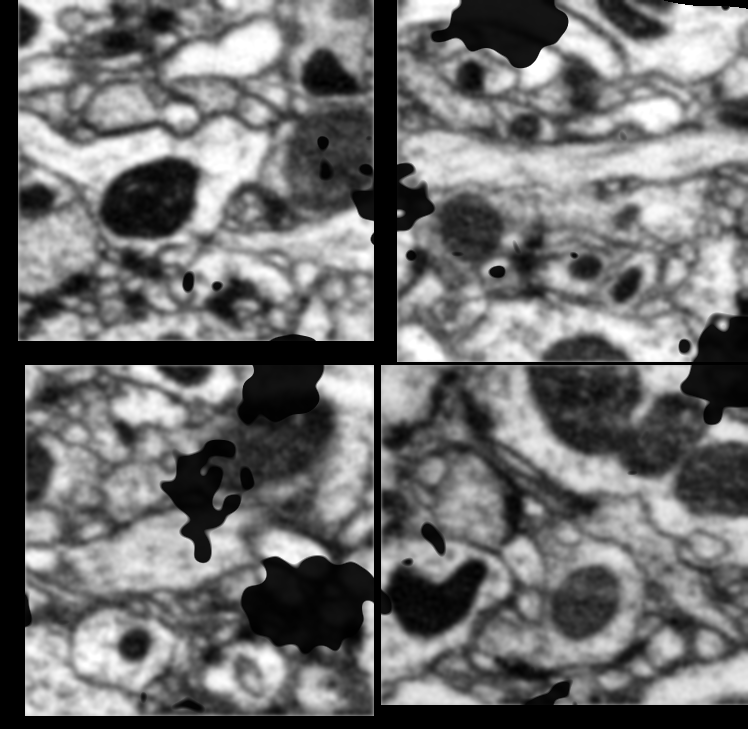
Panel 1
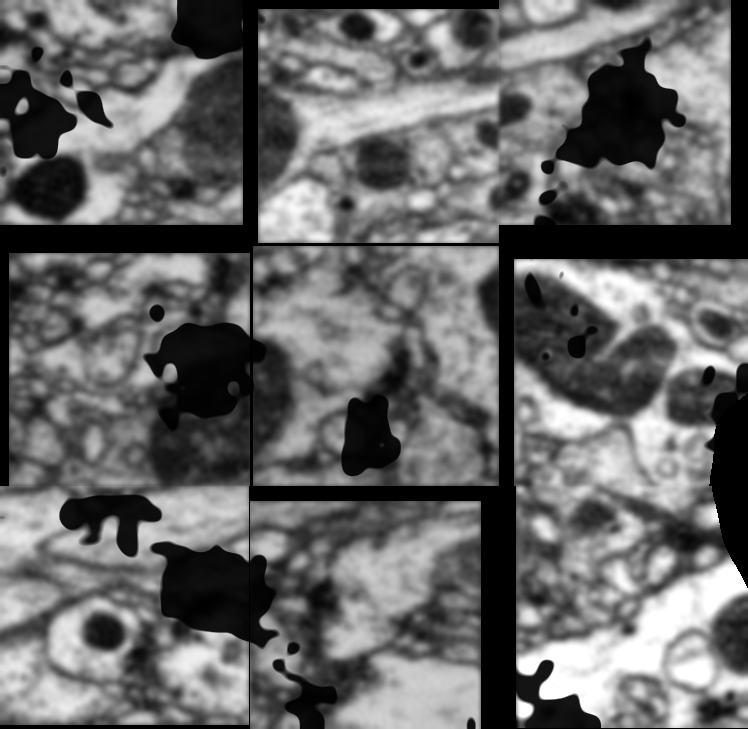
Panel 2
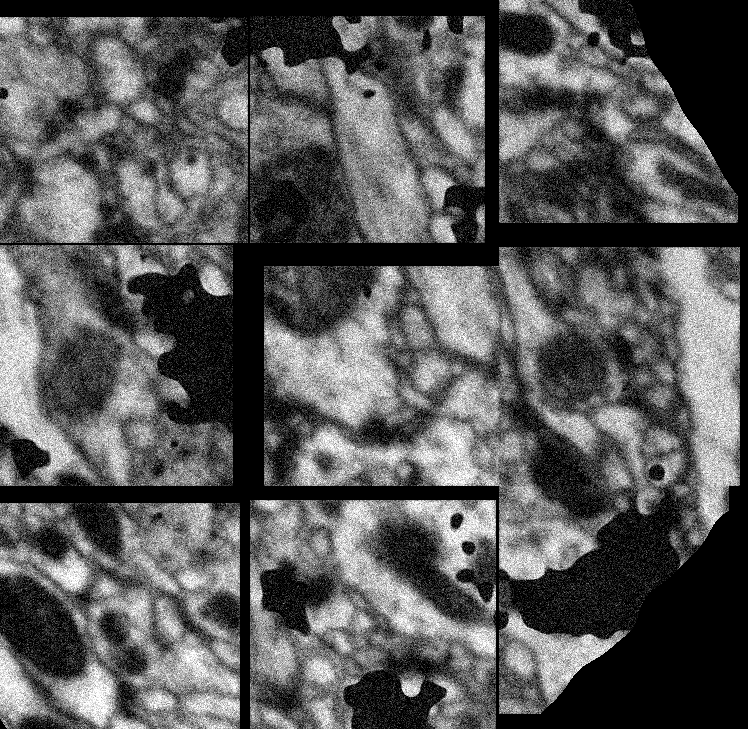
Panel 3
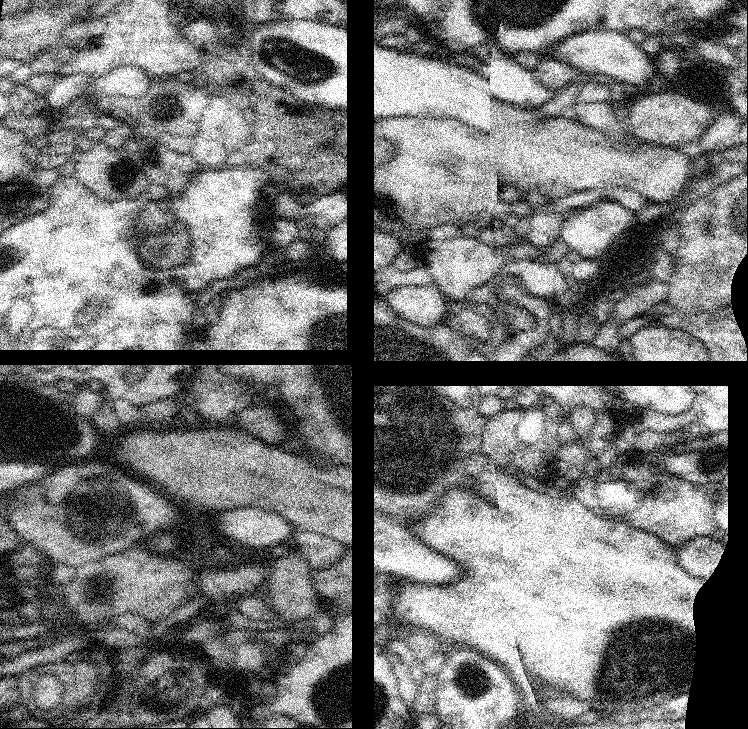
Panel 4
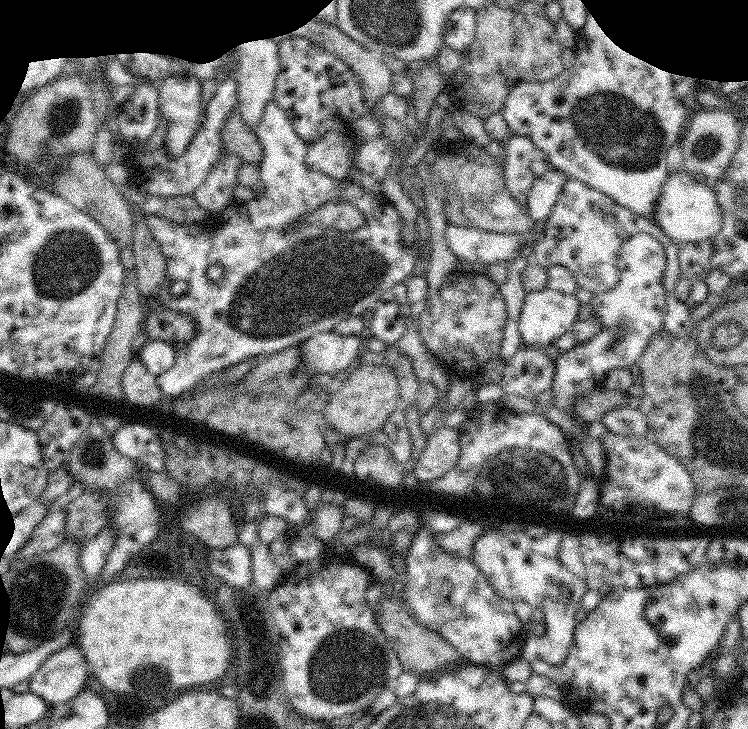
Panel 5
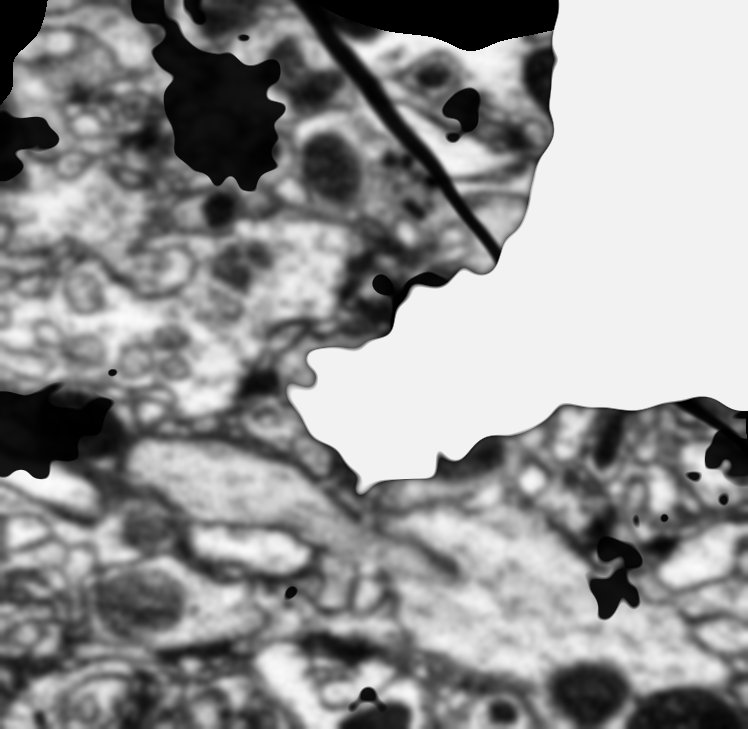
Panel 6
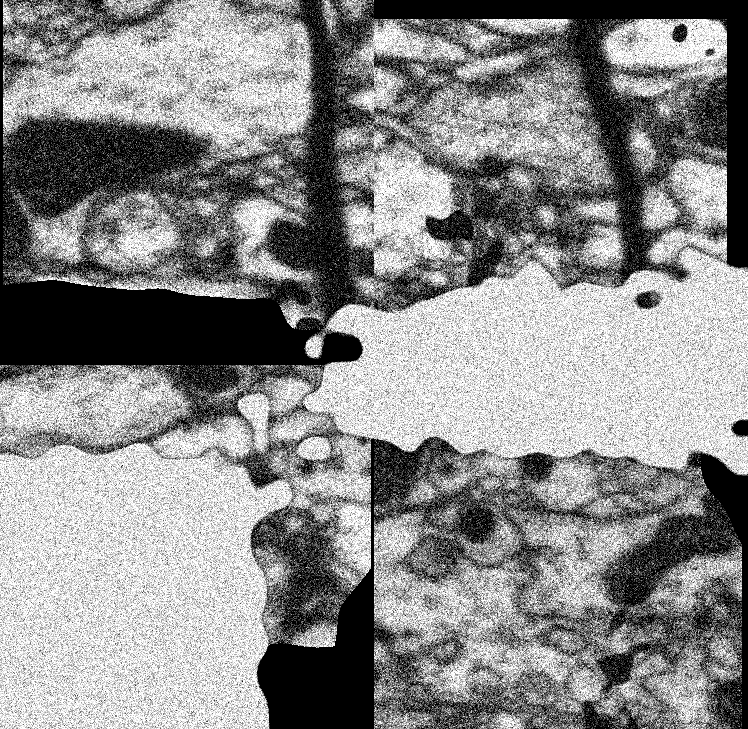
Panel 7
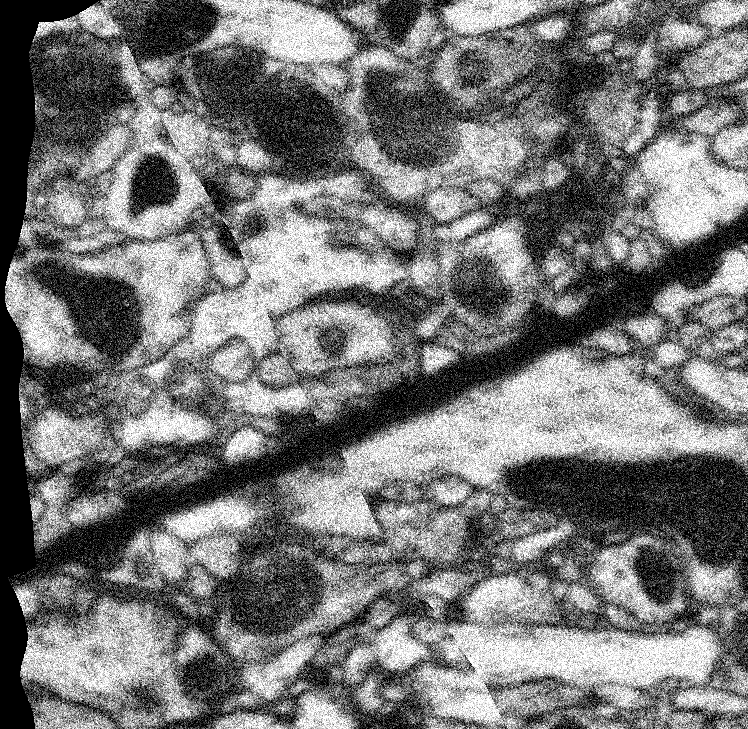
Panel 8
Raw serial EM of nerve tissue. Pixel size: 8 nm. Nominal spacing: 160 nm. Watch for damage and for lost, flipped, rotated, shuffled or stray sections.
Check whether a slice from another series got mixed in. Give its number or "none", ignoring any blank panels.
5

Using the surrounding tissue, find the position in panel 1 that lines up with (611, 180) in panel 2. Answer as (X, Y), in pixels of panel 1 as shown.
(709, 304)

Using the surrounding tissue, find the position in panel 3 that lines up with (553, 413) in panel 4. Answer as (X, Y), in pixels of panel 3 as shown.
(205, 103)

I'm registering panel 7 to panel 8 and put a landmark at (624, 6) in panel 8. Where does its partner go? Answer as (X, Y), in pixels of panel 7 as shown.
(448, 28)

